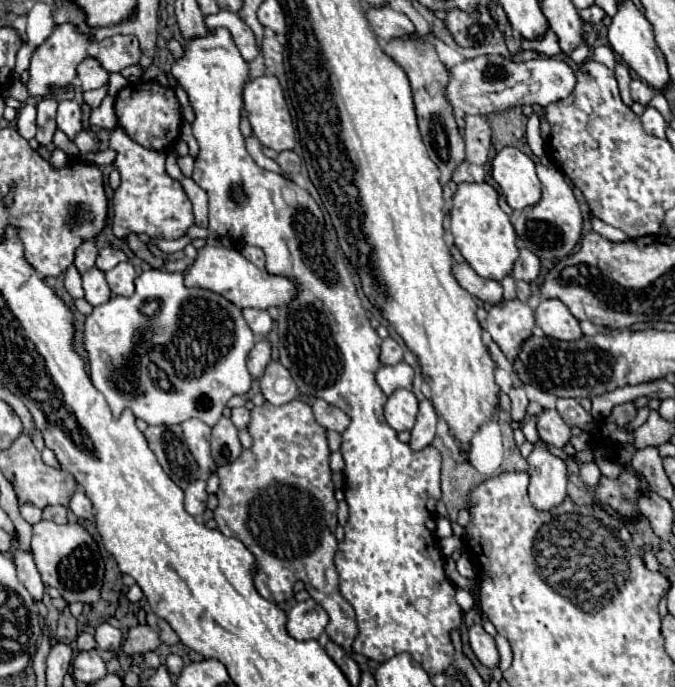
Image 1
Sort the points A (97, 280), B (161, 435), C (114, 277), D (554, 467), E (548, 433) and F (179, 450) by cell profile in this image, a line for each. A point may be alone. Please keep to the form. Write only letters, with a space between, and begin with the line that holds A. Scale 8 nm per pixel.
A
B F
C
D
E

